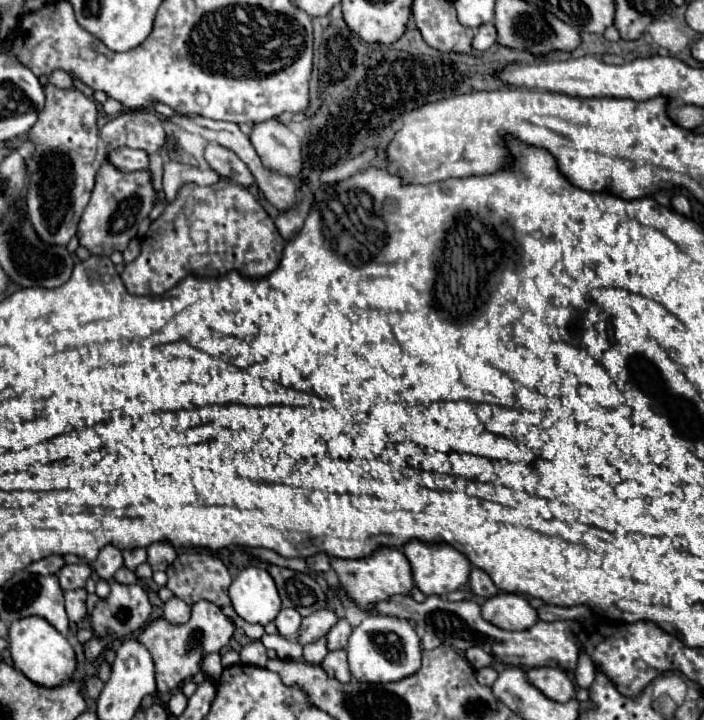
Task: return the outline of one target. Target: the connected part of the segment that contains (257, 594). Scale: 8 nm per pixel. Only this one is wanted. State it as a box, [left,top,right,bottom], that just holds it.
[230,567,282,625]

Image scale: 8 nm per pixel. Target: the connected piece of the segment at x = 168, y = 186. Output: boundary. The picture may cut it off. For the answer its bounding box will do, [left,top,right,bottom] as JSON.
[164,161,220,201]

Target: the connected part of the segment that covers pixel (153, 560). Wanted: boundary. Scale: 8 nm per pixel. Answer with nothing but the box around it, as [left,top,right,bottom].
[147,543,177,571]

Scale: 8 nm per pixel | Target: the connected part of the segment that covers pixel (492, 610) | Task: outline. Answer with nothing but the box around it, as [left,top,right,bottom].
[482,593,538,631]

